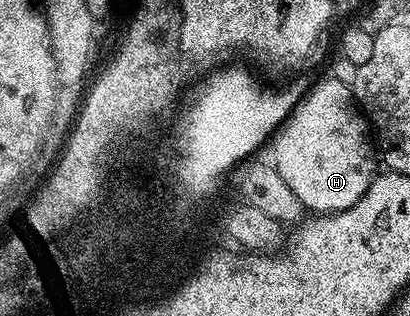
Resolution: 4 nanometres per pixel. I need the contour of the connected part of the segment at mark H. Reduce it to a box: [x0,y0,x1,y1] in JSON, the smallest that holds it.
[273,77,377,213]

